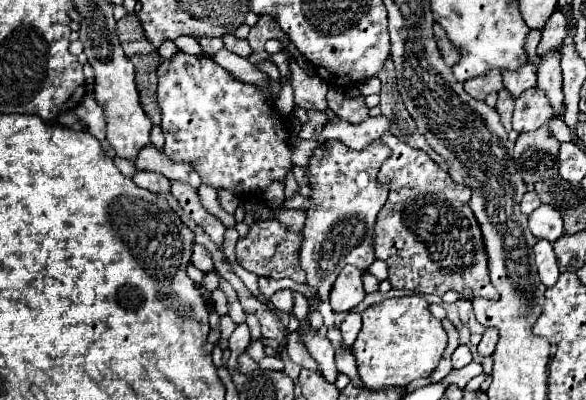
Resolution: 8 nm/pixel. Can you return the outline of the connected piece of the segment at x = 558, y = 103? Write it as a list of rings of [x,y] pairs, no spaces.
[[[559,51],[543,55],[541,63],[539,63],[539,81],[537,81],[537,87],[543,89],[547,93],[547,97],[551,99],[555,113],[559,113],[563,109],[563,91],[561,91],[563,79],[561,79],[559,59],[561,59]]]

